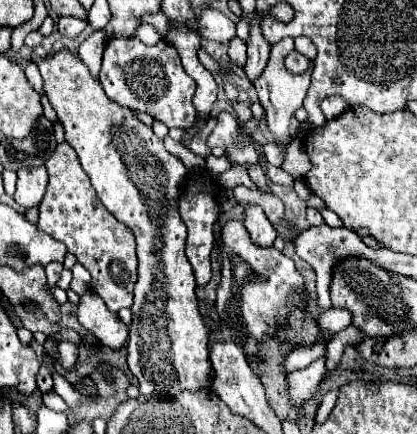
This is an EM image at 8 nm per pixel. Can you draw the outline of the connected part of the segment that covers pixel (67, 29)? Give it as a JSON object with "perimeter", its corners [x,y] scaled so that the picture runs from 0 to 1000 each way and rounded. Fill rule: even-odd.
{"perimeter":[[[146,37],[137,46],[137,69],[151,78],[151,83],[165,83],[165,88],[180,88],[189,83],[199,69],[204,69],[209,51],[204,46],[189,46],[189,41],[175,41],[175,37]]]}

